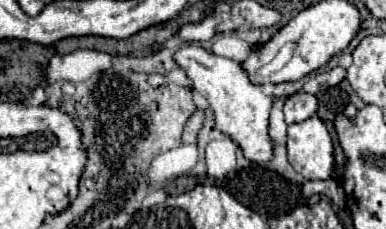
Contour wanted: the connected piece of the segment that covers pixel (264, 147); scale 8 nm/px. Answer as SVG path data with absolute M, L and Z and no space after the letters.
M188 43L174 53L176 65L186 73L192 83L192 89L204 95L216 115L216 127L230 135L244 151L250 161L264 163L272 157L272 141L268 137L268 115L274 105L274 97L262 93L262 89L250 83L246 71L240 63L224 59L204 49L198 43Z

